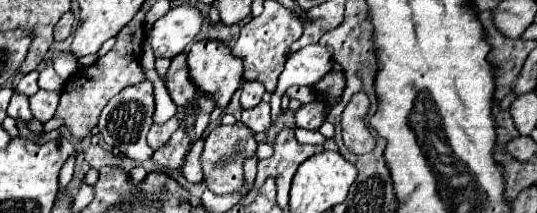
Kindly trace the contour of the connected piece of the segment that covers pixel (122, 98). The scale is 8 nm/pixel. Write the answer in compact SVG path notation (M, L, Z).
M149 80L141 82L141 84L135 84L135 86L129 86L125 90L121 90L117 96L113 96L107 106L103 108L101 112L101 118L99 118L99 134L103 136L103 140L113 146L113 148L119 148L123 154L131 156L131 158L137 158L137 160L147 160L153 156L153 150L147 146L145 142L145 136L153 124L151 116L153 116L153 86Z

